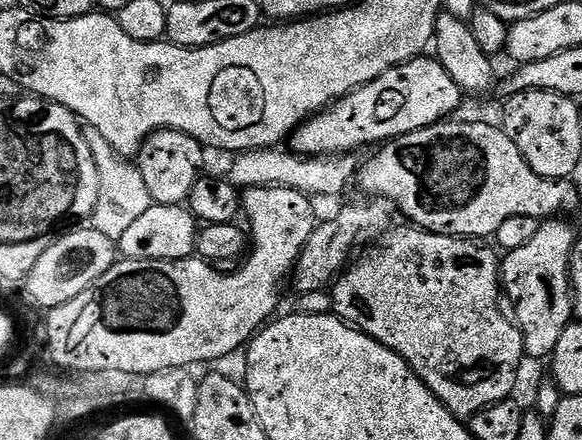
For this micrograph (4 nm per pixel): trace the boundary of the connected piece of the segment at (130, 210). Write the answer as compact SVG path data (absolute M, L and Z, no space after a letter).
M87 127L84 128L85 143L89 143L89 151L93 151L93 163L97 163L97 183L99 184L99 194L97 195L97 207L93 218L93 228L101 231L109 240L118 242L121 235L149 207L153 204L149 195L149 187L145 187L145 179L141 179L141 171L138 164L132 160L122 157L109 145L105 135L101 131Z

